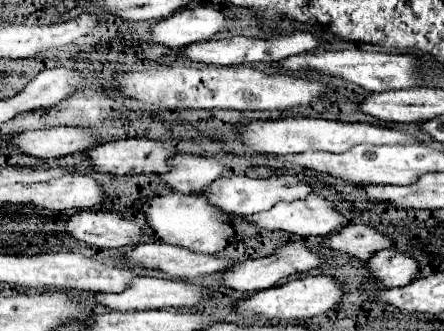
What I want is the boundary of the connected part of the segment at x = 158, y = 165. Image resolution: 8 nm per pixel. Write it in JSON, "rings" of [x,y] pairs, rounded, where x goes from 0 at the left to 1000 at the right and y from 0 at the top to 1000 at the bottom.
{"rings":[[[300,414],[205,444],[196,474],[205,480],[209,523],[282,535],[313,523],[372,523],[381,511],[376,480],[385,480],[390,462],[381,426]]]}

